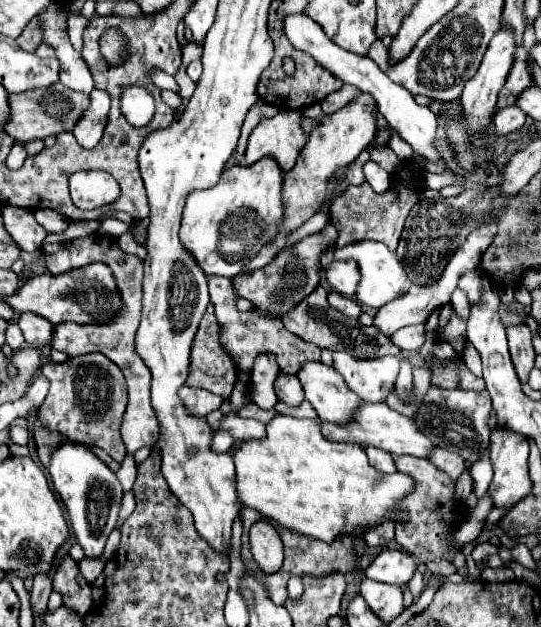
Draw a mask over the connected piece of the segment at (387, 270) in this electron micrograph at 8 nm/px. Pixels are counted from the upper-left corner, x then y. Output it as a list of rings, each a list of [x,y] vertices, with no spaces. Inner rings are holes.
[[[363,241],[363,243],[355,243],[355,245],[347,245],[347,247],[337,247],[335,249],[336,260],[347,260],[349,257],[357,259],[359,267],[361,267],[361,283],[359,283],[359,291],[357,291],[357,301],[379,309],[385,303],[405,295],[411,287],[411,279],[407,277],[401,261],[397,259],[397,255],[393,251],[389,251],[383,243],[373,243],[373,241]]]

